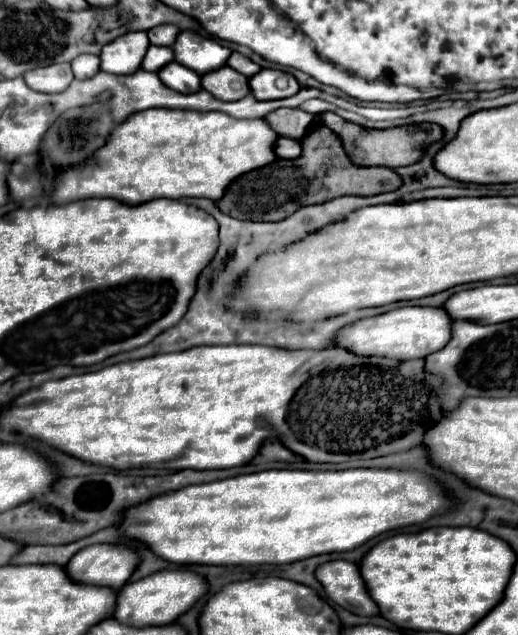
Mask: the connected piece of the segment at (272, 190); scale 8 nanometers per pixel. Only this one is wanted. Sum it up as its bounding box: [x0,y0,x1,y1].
[219,127,401,221]

